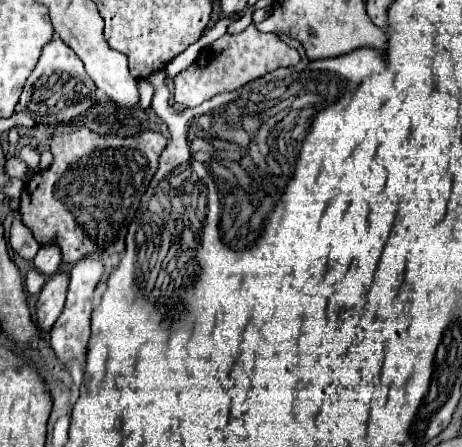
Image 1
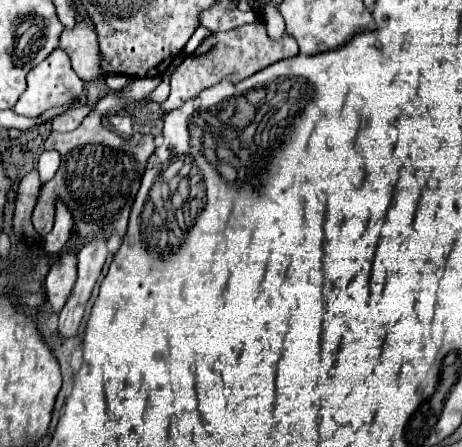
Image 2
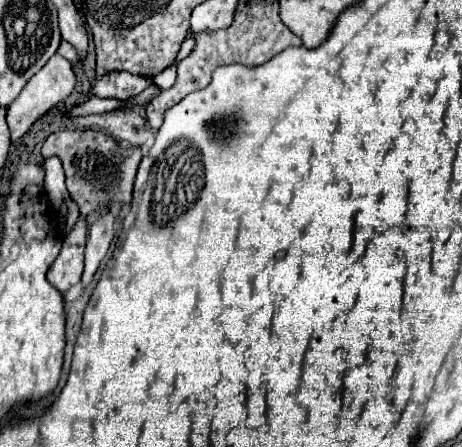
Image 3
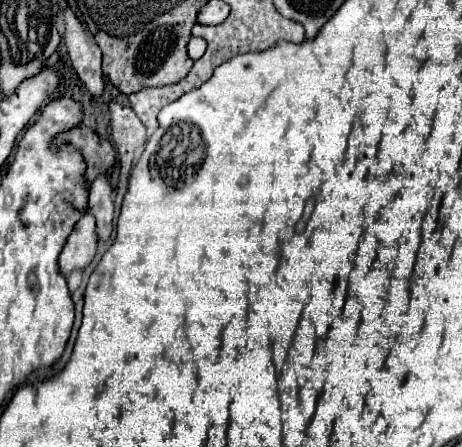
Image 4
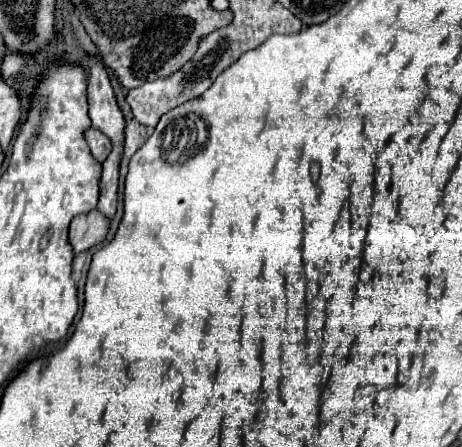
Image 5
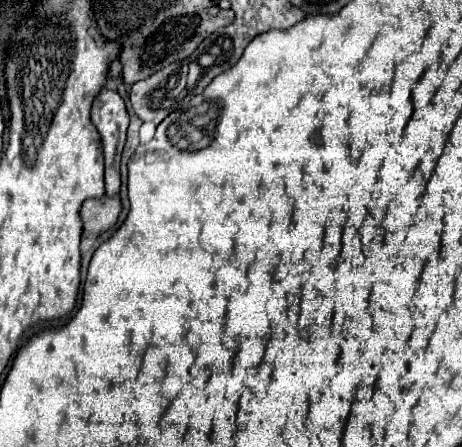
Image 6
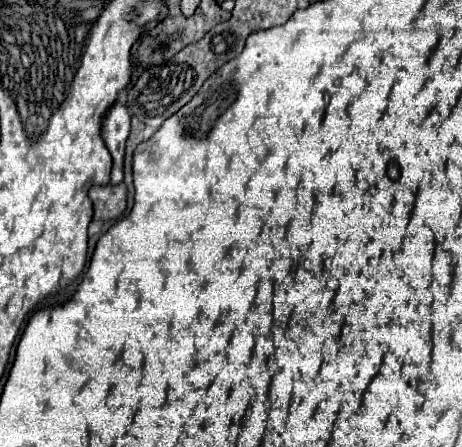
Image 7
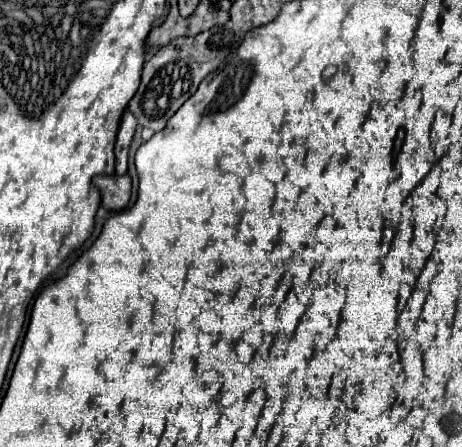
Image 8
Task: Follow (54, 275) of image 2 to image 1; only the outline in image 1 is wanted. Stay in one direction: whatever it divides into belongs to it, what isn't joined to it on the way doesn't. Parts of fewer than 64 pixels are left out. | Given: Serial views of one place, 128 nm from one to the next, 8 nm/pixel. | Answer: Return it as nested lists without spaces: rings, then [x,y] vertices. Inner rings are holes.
[[[56,274],[46,280],[36,302],[36,324],[42,332],[50,332],[56,318],[60,316],[68,290],[68,274]]]

